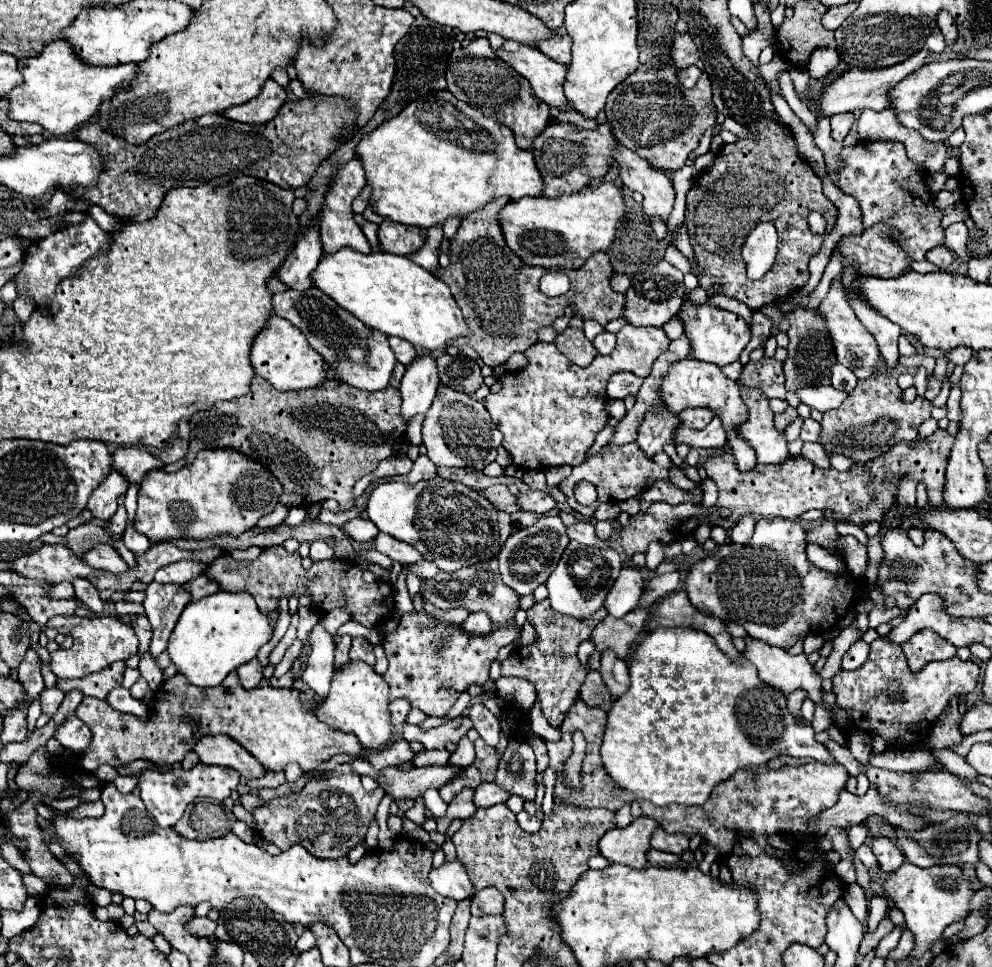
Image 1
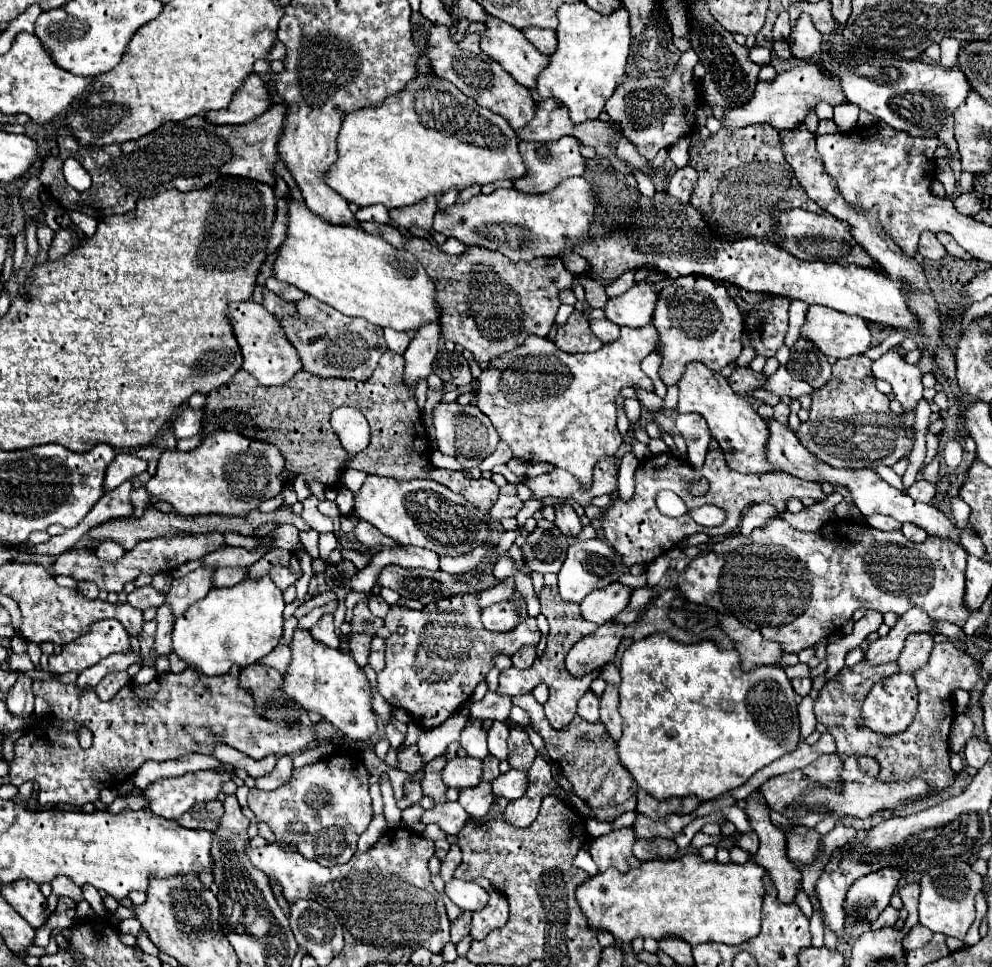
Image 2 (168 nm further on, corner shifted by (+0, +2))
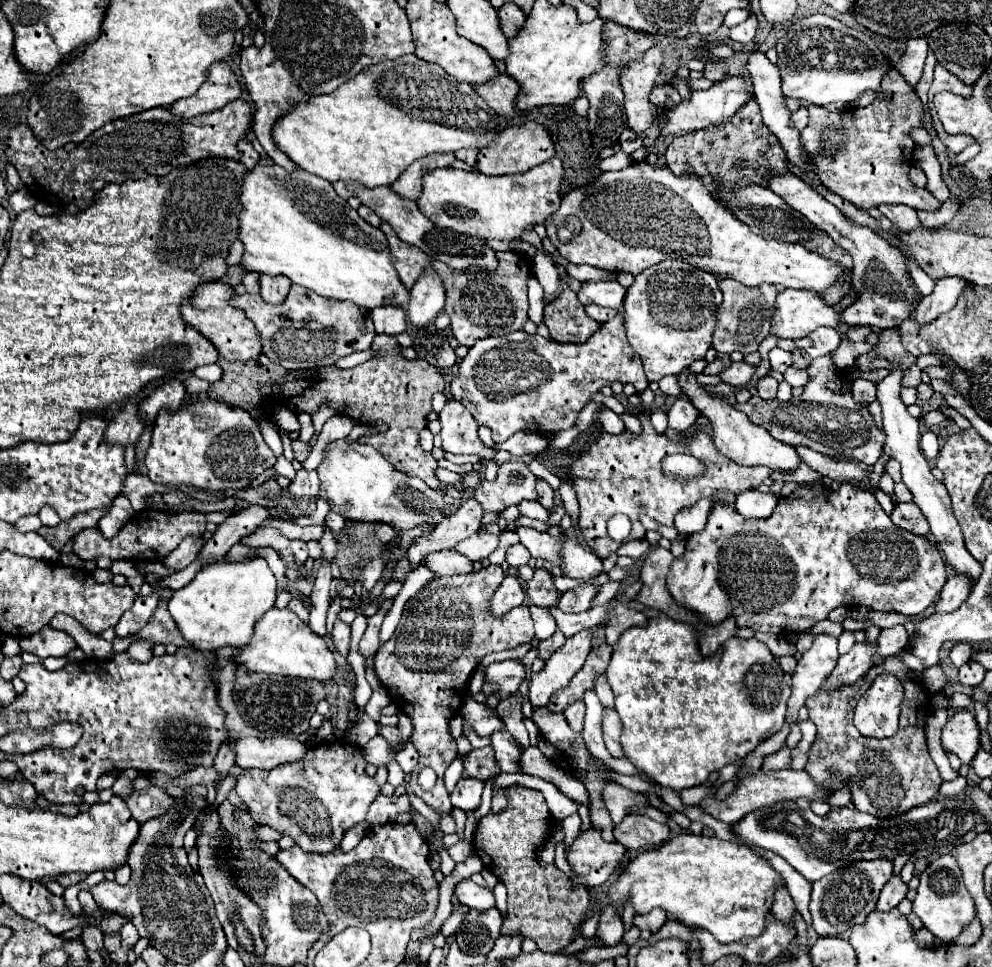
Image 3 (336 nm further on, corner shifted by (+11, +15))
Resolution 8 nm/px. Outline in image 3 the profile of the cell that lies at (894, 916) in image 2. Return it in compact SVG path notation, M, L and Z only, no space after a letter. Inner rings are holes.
M892 875L892 879L884 885L882 893L880 893L880 899L876 903L876 909L878 911L890 911L894 909L908 893L908 883L904 883L900 879L900 875Z

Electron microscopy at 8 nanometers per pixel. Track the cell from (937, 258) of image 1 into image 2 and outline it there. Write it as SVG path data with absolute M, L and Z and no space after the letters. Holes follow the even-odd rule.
M923 232L921 234L919 254L927 260L941 260L941 258L947 256L947 252L943 250L943 244L937 240L937 236L933 232Z

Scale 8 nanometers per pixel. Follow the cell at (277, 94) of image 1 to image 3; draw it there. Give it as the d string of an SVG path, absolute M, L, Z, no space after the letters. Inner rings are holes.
M216 61L208 67L208 77L204 85L192 97L184 97L184 101L168 105L168 111L176 113L176 117L190 119L224 107L226 103L238 99L240 93L240 83L236 81L236 75L230 69L228 61Z

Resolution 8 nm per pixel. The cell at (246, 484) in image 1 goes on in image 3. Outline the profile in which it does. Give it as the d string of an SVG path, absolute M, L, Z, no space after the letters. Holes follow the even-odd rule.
M206 399L188 401L172 413L168 413L168 409L158 413L144 463L148 477L156 483L220 491L248 487L262 471L276 463L276 455L264 443L248 411Z

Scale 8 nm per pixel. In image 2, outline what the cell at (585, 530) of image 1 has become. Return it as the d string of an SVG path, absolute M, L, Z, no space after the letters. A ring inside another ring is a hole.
M559 504L557 506L557 520L555 520L555 524L559 526L559 530L565 536L579 536L581 528L583 528L579 516L575 514L573 506L569 506L569 504Z

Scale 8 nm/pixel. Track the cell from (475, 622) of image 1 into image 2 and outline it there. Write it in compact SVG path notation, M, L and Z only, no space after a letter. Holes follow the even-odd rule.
M511 600L493 604L485 610L481 610L481 622L487 630L495 630L495 632L505 632L517 626L519 622L519 612L517 612L517 604Z

